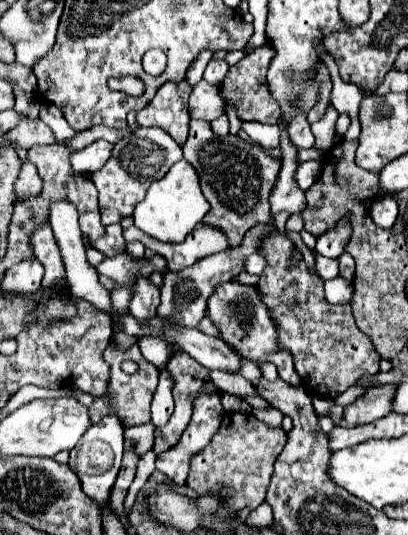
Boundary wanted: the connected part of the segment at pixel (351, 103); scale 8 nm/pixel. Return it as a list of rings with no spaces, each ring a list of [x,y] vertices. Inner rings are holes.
[[[324,54],[324,64],[327,65],[330,71],[333,84],[330,102],[339,113],[347,113],[351,117],[351,125],[344,138],[348,141],[353,141],[360,135],[359,105],[365,94],[356,84],[343,82],[339,75],[337,64],[328,54]]]

